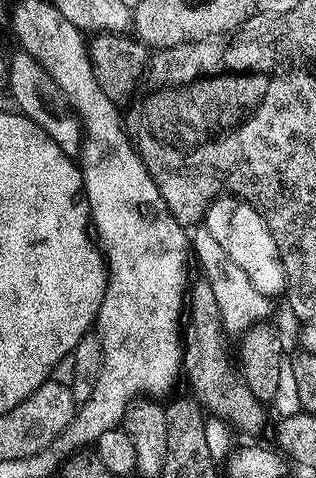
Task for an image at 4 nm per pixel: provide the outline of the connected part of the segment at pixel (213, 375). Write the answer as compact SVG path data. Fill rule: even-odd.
M204 283L190 288L187 293L187 316L183 321L183 344L181 363L184 380L189 380L192 396L201 402L206 410L218 418L227 420L234 428L245 433L257 433L265 425L266 406L244 384L231 373L229 355L225 351L227 334L221 323L219 305L211 287Z

